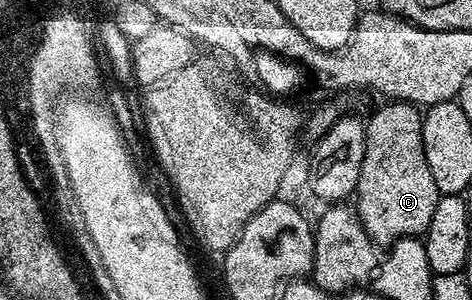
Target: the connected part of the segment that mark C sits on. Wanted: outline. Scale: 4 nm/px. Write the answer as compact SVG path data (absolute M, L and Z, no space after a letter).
M386 102L383 108L375 110L371 120L365 121L364 166L360 166L356 211L362 229L369 234L375 245L393 246L397 240L421 237L432 222L432 214L436 214L440 193L432 178L432 170L428 170L428 158L424 154L422 118L423 113L412 103Z

